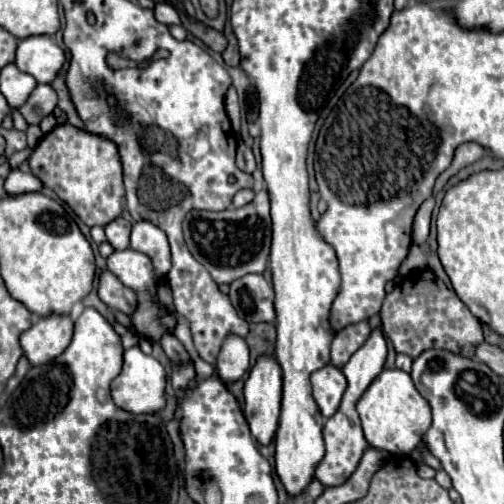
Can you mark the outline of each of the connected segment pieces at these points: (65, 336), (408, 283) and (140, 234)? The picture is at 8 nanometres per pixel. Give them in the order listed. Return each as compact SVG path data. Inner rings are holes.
M47 316L21 334L21 348L31 366L43 366L57 358L71 342L73 320L69 316Z
M429 268L411 272L399 284L395 284L393 292L385 296L381 322L395 352L407 354L413 360L431 348L447 350L463 358L475 358L475 346L483 342L481 322Z
M139 220L131 230L131 248L147 254L155 268L155 278L163 278L171 268L167 234L147 220Z

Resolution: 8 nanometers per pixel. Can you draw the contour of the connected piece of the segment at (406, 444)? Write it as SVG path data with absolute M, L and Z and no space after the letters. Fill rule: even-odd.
M383 370L371 386L365 390L365 394L357 402L357 412L361 416L365 440L371 448L389 452L389 454L409 454L413 452L421 440L423 434L431 426L431 408L425 402L425 398L417 392L413 386L413 380L403 370Z

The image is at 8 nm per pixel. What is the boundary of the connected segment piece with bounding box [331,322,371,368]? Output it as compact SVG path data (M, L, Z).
M357 322L357 324L349 324L339 334L335 334L331 344L331 364L337 368L345 366L351 354L367 340L369 332L371 326L367 322Z

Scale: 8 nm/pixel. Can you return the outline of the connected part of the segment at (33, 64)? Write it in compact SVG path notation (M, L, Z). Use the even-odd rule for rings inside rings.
M29 36L19 40L15 66L31 74L37 82L49 84L65 62L63 50L49 36Z

